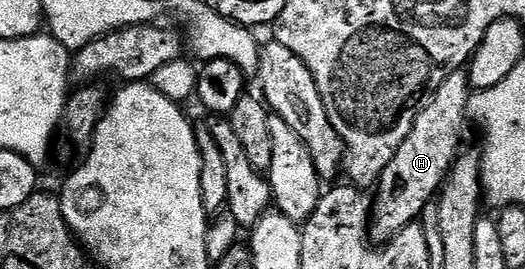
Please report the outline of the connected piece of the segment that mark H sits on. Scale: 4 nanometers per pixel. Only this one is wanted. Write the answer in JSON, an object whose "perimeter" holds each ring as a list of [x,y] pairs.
{"perimeter":[[[469,72],[453,73],[448,75],[448,79],[444,79],[444,83],[440,83],[420,115],[416,115],[416,123],[412,123],[408,139],[400,143],[400,151],[392,155],[392,163],[384,167],[382,176],[376,182],[378,194],[373,194],[372,212],[368,218],[368,236],[371,242],[391,241],[401,229],[415,224],[427,212],[426,204],[429,201],[431,204],[437,198],[451,165],[463,148],[462,124],[467,124],[468,121],[471,96]]]}

